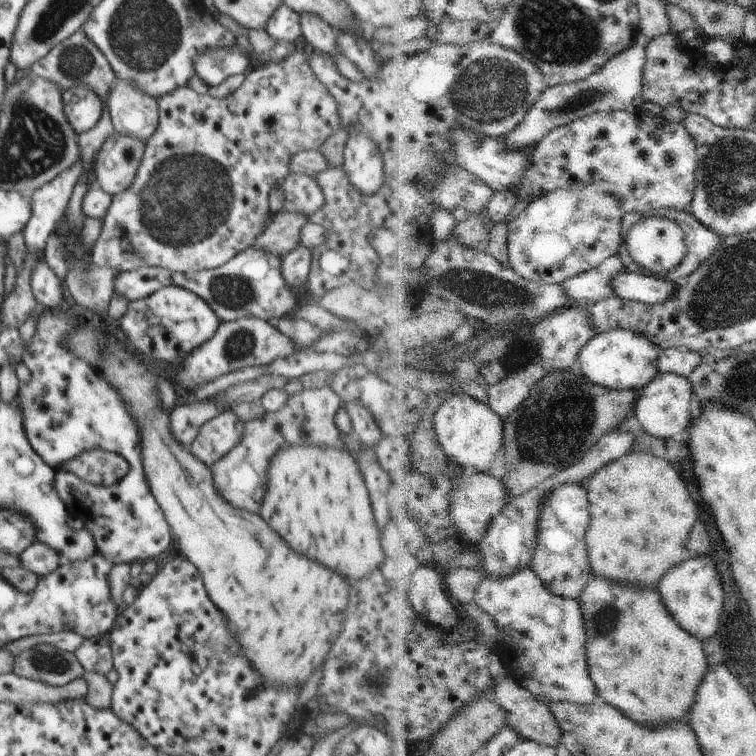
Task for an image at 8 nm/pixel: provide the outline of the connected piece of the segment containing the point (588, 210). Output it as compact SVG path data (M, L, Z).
M592 184L541 196L509 224L511 266L524 278L551 285L597 269L625 244L624 213L617 196Z

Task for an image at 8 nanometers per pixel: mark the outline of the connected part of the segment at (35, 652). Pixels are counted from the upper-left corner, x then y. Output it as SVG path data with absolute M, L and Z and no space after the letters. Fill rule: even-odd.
M41 644L19 652L15 656L13 672L21 677L61 687L82 677L86 670L74 653L54 645Z

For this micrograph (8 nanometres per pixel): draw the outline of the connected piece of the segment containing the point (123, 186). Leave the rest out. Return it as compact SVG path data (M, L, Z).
M115 130L95 156L95 185L110 196L124 192L135 180L145 148L146 141Z

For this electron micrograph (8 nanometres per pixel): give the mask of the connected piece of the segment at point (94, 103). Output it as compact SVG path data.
M85 84L62 92L64 112L76 134L94 128L102 116L102 99Z

